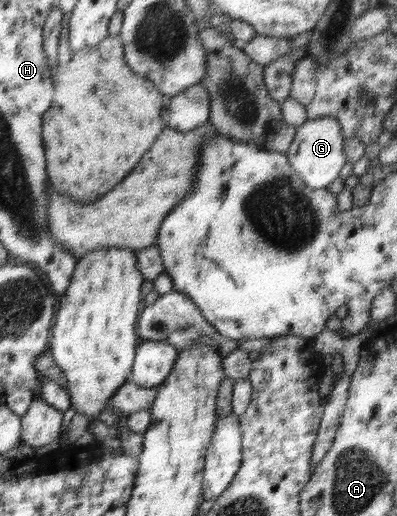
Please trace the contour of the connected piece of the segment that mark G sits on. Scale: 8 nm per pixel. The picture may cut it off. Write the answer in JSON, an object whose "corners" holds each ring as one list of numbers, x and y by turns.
{"corners":[[335,118,308,119,301,127,297,127,295,137,285,153,286,159,311,189,326,188,340,177,339,171,347,163,344,152,346,140,342,134,342,127]]}

